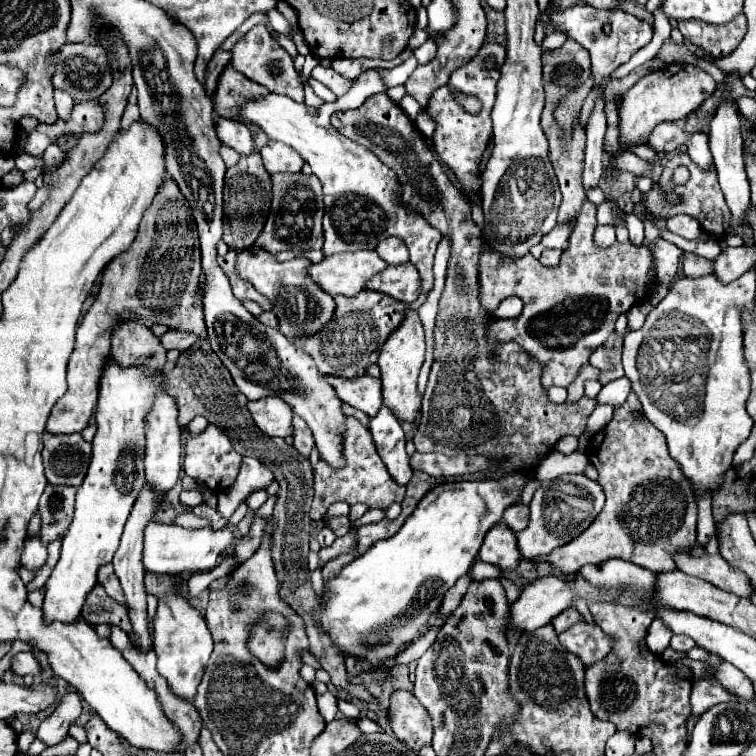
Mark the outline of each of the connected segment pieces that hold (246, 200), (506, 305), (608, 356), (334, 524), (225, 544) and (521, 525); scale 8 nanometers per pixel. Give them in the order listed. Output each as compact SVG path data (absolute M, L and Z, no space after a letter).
M252 154L248 158L240 156L238 164L226 170L224 178L224 234L222 240L232 250L244 250L256 242L260 236L266 216L270 212L272 202L272 180L264 170L260 154Z
M510 296L494 310L494 316L498 316L498 318L516 318L516 316L520 316L521 312L522 302L520 302L520 298Z
M612 332L608 342L604 342L604 346L596 348L590 356L592 366L596 366L600 370L598 382L608 384L608 382L624 376L620 356L622 356L622 340L616 336L616 332Z
M344 516L328 518L328 520L324 522L324 526L328 526L336 536L344 536L344 534L350 530L350 522L348 522L348 520L344 520Z
M150 522L144 532L144 568L156 574L182 574L182 572L206 572L216 566L220 554L234 544L234 534L230 528L198 528L188 530L174 524Z
M516 504L516 506L510 506L506 512L504 512L504 518L502 518L508 528L512 532L522 532L526 526L528 526L528 520L530 520L530 514L528 514L528 506L524 504Z

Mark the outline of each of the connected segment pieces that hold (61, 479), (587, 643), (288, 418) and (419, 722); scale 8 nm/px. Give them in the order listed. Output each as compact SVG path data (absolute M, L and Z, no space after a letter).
M44 432L44 474L48 484L78 488L86 476L92 444L82 434L50 434Z
M578 622L558 634L560 642L572 650L586 666L602 660L614 646L612 638L602 632L600 626L588 624L588 622Z
M262 398L260 402L248 402L248 410L264 434L272 438L292 436L292 410L286 402L280 402L280 398Z
M394 690L390 694L388 714L396 738L410 750L420 750L432 742L432 722L412 692Z

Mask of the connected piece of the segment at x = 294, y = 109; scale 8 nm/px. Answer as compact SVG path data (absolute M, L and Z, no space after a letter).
M364 70L344 96L336 98L334 102L322 104L320 108L298 104L298 102L294 102L288 96L268 94L264 98L258 98L258 100L252 100L252 102L244 104L240 114L248 122L260 126L268 134L270 140L278 140L278 142L284 142L284 144L292 146L310 164L312 172L322 182L322 188L324 188L324 208L326 208L326 212L324 212L324 246L322 246L324 256L332 256L332 254L340 254L340 252L356 252L356 250L374 250L380 240L384 240L388 236L396 236L396 238L404 240L404 244L410 250L410 260L418 268L420 282L422 282L420 284L420 294L428 294L434 288L432 266L434 266L436 246L442 240L442 234L434 226L430 226L430 222L418 210L410 210L410 208L402 206L402 220L400 220L398 210L400 210L400 200L402 200L402 196L400 196L402 194L400 192L402 184L396 178L396 174L392 170L388 170L388 166L384 166L374 152L370 152L368 148L352 142L350 138L346 138L342 134L338 134L332 128L332 124L330 124L330 116L336 110L350 110L350 108L362 106L366 98L370 98L374 94L380 94L380 92L386 92L386 90L388 88L384 86L384 82L382 82L382 78L378 76L376 70Z

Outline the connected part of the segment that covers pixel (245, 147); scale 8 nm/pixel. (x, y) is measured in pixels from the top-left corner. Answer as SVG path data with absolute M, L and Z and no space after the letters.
M218 118L218 126L216 126L218 138L222 144L232 146L236 152L248 156L254 152L254 142L252 142L252 132L242 126L240 122L228 120L228 118Z

